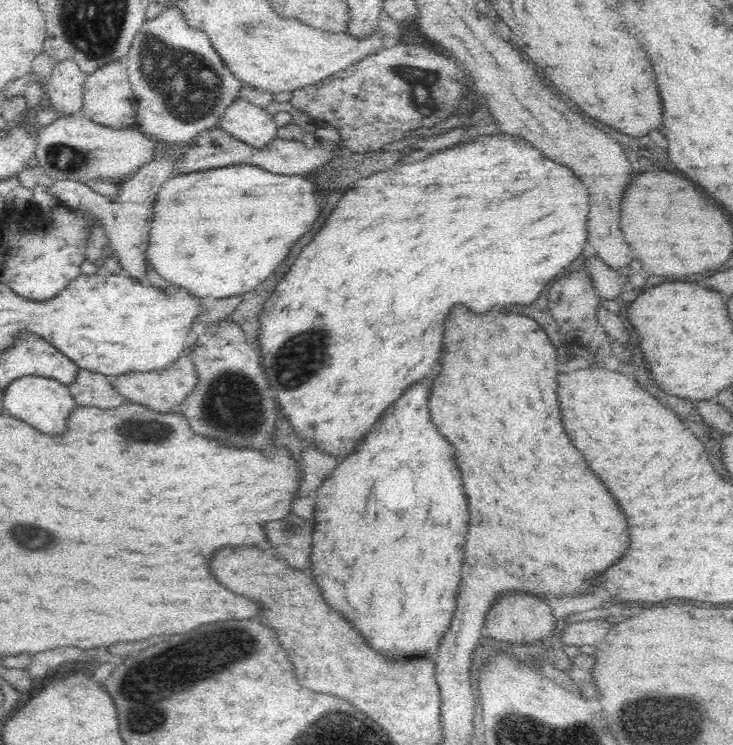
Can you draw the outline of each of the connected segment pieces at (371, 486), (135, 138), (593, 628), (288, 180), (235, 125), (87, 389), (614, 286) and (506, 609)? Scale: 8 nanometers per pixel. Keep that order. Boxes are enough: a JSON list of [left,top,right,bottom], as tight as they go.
[[312,380,468,662],[36,113,160,182],[561,620,614,647],[146,163,322,298],[218,98,279,147],[68,369,129,408],[583,258,628,300],[485,596,556,644]]

